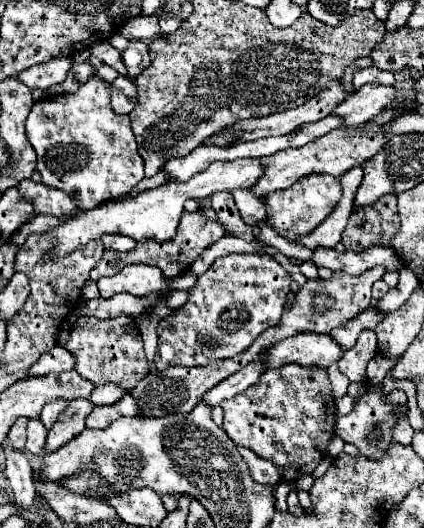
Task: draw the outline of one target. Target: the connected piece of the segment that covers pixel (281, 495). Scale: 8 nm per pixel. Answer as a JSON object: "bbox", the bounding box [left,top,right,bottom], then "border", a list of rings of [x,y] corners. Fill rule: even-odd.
{"bbox":[275,482,295,511],"border":[[[281,482],[275,491],[275,508],[277,511],[287,511],[287,496],[295,488],[294,482]]]}

